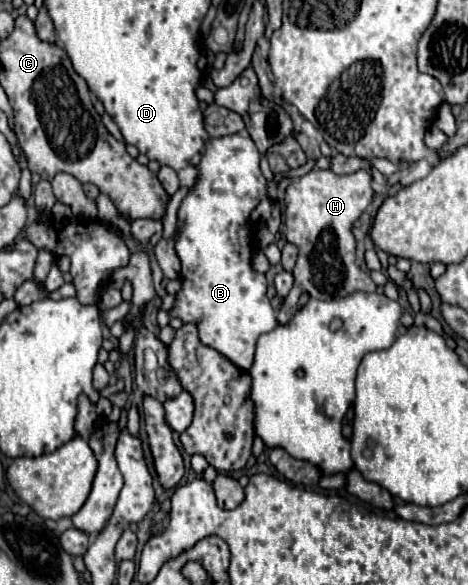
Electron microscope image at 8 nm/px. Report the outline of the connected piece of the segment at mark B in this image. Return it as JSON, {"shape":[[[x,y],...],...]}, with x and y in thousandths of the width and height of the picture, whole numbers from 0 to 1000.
{"shape":[[[498,227],[498,231],[485,231],[485,234],[468,234],[468,238],[447,238],[442,248],[434,251],[434,258],[429,258],[429,275],[425,275],[425,282],[421,282],[421,292],[425,292],[421,313],[417,313],[417,320],[400,330],[400,337],[391,340],[391,347],[387,347],[387,354],[382,354],[382,368],[378,368],[378,374],[391,378],[387,388],[382,388],[378,398],[374,398],[374,432],[378,432],[378,439],[382,439],[382,446],[387,446],[387,467],[382,467],[387,497],[378,501],[374,521],[370,521],[370,528],[361,532],[365,542],[382,542],[391,552],[417,552],[417,556],[425,559],[425,579],[429,579],[434,590],[455,593],[455,597],[468,600],[476,610],[485,610],[494,621],[502,621],[502,627],[524,631],[524,634],[528,634],[528,631],[536,627],[536,621],[541,621],[549,576],[553,576],[558,569],[571,569],[571,566],[579,566],[579,562],[588,562],[588,559],[596,556],[596,552],[592,552],[592,542],[588,542],[588,532],[583,532],[583,525],[579,525],[579,518],[575,518],[575,511],[571,511],[571,504],[566,504],[566,501],[571,501],[571,477],[566,477],[562,467],[549,467],[549,463],[541,460],[541,436],[545,436],[545,429],[549,429],[549,409],[545,409],[545,398],[541,398],[541,391],[536,391],[532,371],[536,371],[536,364],[545,361],[545,354],[571,337],[571,309],[566,309],[566,303],[562,303],[562,296],[558,296],[558,289],[553,289],[553,272],[558,272],[558,265],[553,265],[545,244],[536,241],[532,231],[519,231],[519,227]]]}

